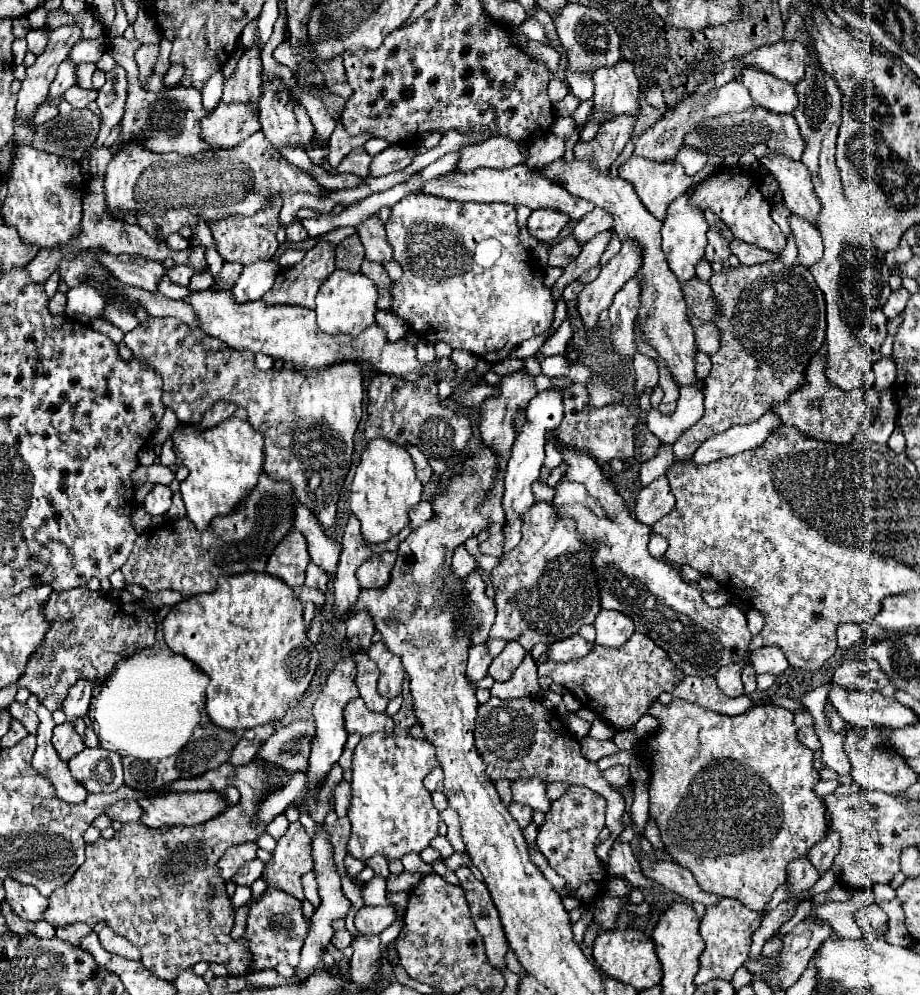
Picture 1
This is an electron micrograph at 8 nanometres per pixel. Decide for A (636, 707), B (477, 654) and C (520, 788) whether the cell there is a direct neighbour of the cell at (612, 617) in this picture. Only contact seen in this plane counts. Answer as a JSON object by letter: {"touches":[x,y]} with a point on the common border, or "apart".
{"A":{"touches":[615,647]},"B":"apart","C":"apart"}

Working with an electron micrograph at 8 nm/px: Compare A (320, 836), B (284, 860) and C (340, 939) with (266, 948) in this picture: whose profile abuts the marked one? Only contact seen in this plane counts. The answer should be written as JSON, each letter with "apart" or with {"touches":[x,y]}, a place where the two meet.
{"A":{"touches":[301,944]},"B":{"touches":[286,893]},"C":"apart"}

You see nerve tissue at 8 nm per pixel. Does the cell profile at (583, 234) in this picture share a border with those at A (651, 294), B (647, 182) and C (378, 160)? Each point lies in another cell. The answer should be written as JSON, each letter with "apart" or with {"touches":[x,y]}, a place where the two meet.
{"A":{"touches":[608,213]},"B":"apart","C":"apart"}

